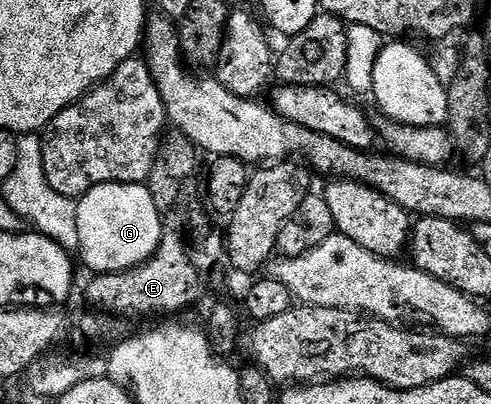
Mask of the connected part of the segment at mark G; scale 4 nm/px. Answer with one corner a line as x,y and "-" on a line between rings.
146,184
98,185
78,198
77,202
77,253
78,256
83,256
83,261
91,268
92,274
123,273
137,267
154,253
159,238
165,232
164,218

